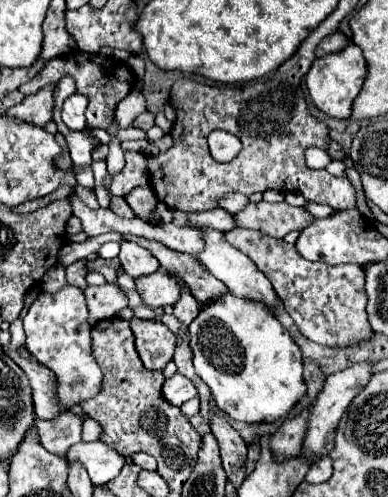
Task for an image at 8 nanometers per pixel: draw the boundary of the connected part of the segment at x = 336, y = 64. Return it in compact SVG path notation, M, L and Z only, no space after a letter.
M349 42L341 52L333 52L331 56L327 54L323 58L317 58L313 62L311 70L307 72L305 80L307 80L311 100L315 102L315 106L319 110L323 110L327 116L333 116L333 118L349 118L353 100L359 96L367 74L369 74L367 62L365 62L361 48L353 42Z

